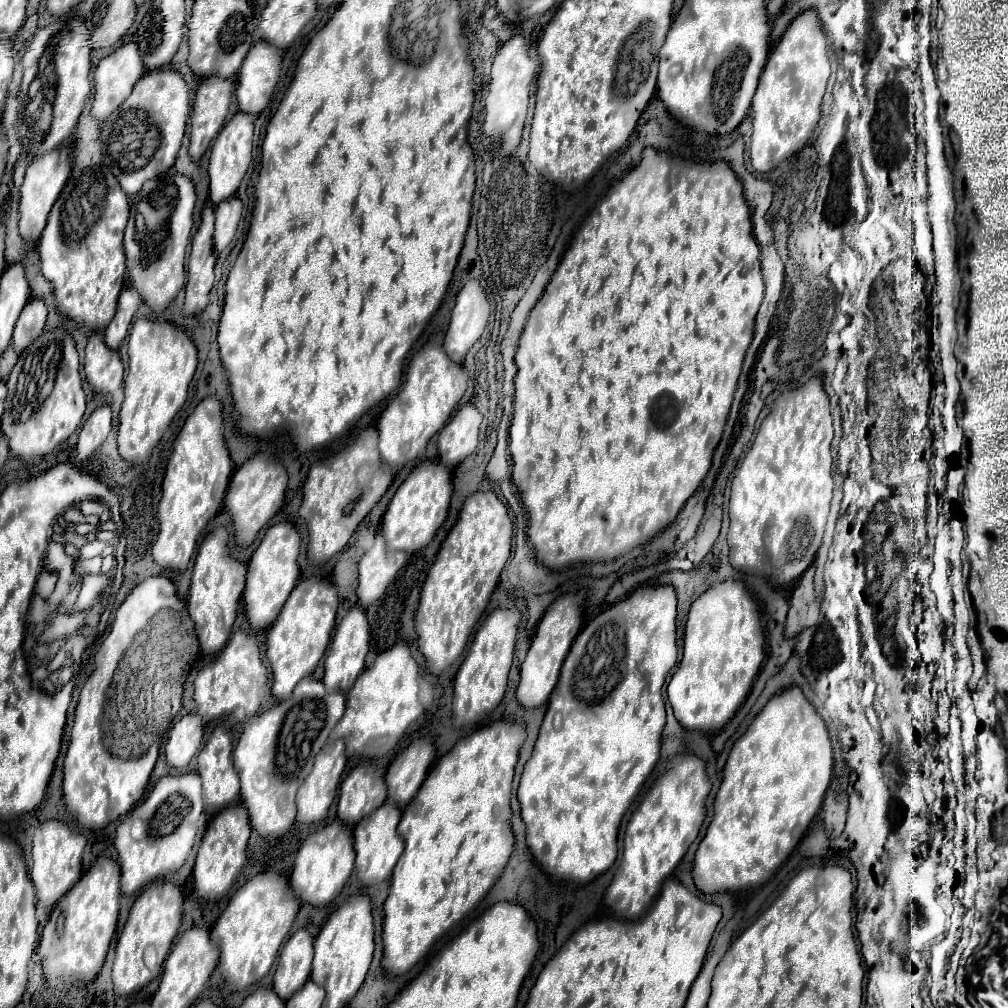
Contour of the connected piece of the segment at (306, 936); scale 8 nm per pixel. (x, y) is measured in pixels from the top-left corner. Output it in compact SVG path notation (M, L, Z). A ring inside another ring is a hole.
M298 930L284 944L278 968L274 972L274 990L282 1000L288 1000L310 978L310 964L314 956L314 936L308 930Z

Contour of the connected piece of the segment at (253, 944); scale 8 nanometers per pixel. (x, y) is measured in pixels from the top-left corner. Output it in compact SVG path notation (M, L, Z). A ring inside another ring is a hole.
M274 870L260 872L236 890L212 928L212 940L220 946L218 968L232 990L246 990L268 974L282 940L294 924L298 910L300 898L296 892L292 892L288 880Z

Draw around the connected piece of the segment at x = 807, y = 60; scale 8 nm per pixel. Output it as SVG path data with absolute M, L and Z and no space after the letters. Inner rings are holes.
M806 10L800 16L792 20L792 24L786 28L782 34L780 42L772 50L764 72L760 76L754 100L752 100L752 122L754 122L754 132L752 132L752 144L750 144L750 158L752 166L758 172L768 172L774 166L778 166L782 160L788 156L796 154L806 146L810 140L814 128L818 126L820 120L820 108L822 108L822 96L826 92L826 84L830 78L830 62L828 62L828 44L826 44L826 34L822 30L820 18L816 10Z

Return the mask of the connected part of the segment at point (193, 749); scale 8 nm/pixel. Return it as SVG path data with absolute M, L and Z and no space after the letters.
M198 714L182 716L170 730L166 742L166 760L172 768L186 768L200 750L204 736L204 722Z

